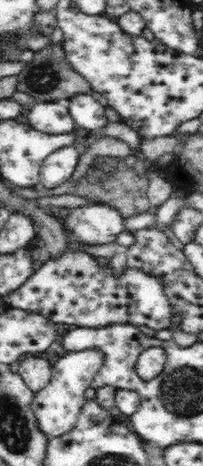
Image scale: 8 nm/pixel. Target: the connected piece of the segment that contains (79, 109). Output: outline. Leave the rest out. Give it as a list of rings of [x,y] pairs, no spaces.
[[[90,93],[74,95],[65,102],[72,120],[80,128],[88,130],[90,135],[100,136],[101,128],[109,122],[104,115],[105,107],[102,104],[98,103]]]

